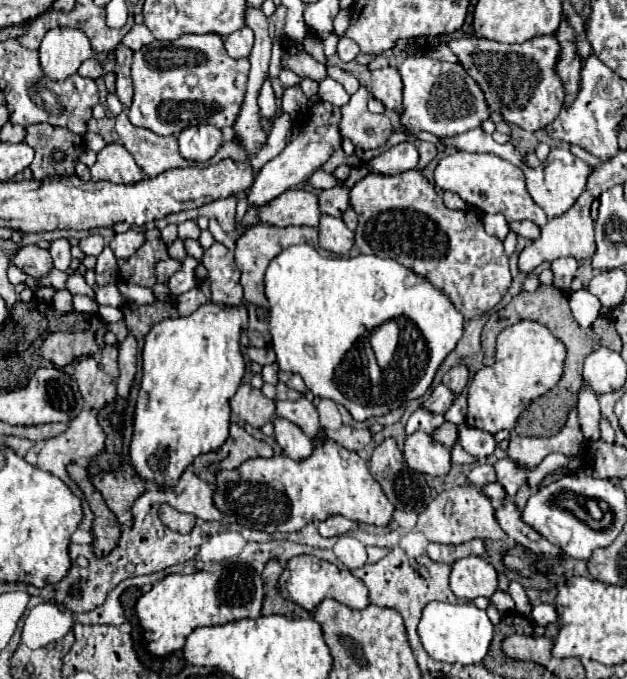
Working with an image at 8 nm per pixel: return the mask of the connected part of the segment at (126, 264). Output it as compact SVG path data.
M146 230L144 236L146 242L136 250L136 254L130 256L128 260L120 260L118 264L124 282L152 288L156 284L156 274L154 274L156 262L166 260L168 254L166 254L166 244L162 242L158 230Z

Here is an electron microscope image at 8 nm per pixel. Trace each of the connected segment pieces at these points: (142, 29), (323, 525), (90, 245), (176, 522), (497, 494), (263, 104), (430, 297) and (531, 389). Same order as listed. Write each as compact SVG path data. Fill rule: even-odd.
M134 24L134 28L122 40L122 44L128 46L130 50L140 50L142 46L146 46L150 42L154 42L154 36L144 24Z
M330 516L328 520L320 522L320 526L318 526L320 536L324 536L324 538L348 534L352 528L354 528L354 522L348 520L348 518L344 518L344 516Z
M88 236L84 242L82 242L82 250L84 250L84 254L92 254L92 256L98 256L100 252L102 252L102 248L104 248L104 238L102 236Z
M162 504L158 514L160 514L160 520L162 520L164 526L168 526L170 530L180 532L180 534L188 534L196 524L196 518L192 514L182 514L168 504Z
M498 482L486 484L486 486L482 488L482 492L484 492L490 500L504 500L504 498L506 498L506 492L504 492L504 488L502 488Z
M270 80L264 82L262 92L260 92L260 98L258 98L258 104L260 104L260 114L262 114L262 118L272 118L272 116L276 116L276 98L274 98Z
M308 244L290 246L266 268L264 292L270 304L272 348L280 370L300 374L314 396L342 404L354 420L368 420L372 416L386 414L392 404L392 394L400 394L398 388L412 388L412 398L424 396L438 366L462 338L464 316L452 306L448 296L396 260L366 254L358 254L354 258L324 258ZM402 316L416 324L424 338L424 346L428 348L428 352L424 348L418 354L418 372L386 380L388 384L382 394L368 394L366 404L364 400L348 400L334 382L334 370L342 356L362 334L380 324L374 322L374 318L396 320Z
M520 320L514 326L504 328L498 336L496 364L478 370L468 386L466 424L490 434L512 430L528 404L558 384L564 370L564 358L564 344L546 326L532 320Z

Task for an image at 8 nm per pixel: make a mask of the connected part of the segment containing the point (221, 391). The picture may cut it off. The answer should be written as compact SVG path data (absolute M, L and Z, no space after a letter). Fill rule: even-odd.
M208 302L194 314L162 320L148 332L142 350L144 376L140 384L148 404L134 414L130 442L130 462L142 480L172 488L196 456L218 450L228 438L228 402L246 370L240 352L240 332L246 322L244 306L228 308Z

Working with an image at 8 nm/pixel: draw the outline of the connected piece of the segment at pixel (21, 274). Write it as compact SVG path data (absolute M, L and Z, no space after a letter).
M10 264L10 268L8 268L8 280L10 280L14 286L20 284L20 282L24 282L24 284L30 286L30 288L36 288L36 286L38 286L38 280L30 278L24 270L20 270L20 268L14 266L14 264Z

